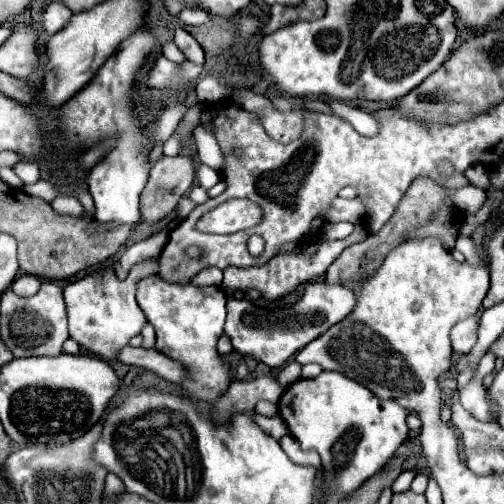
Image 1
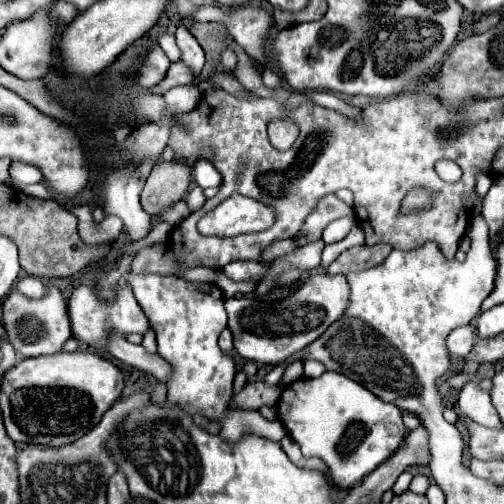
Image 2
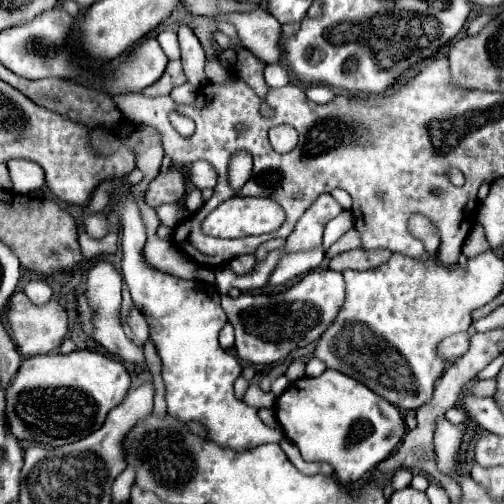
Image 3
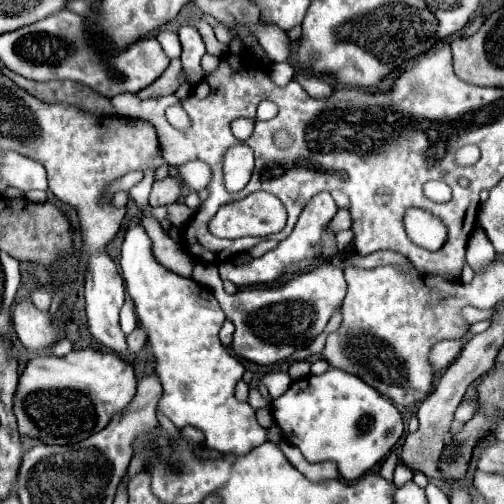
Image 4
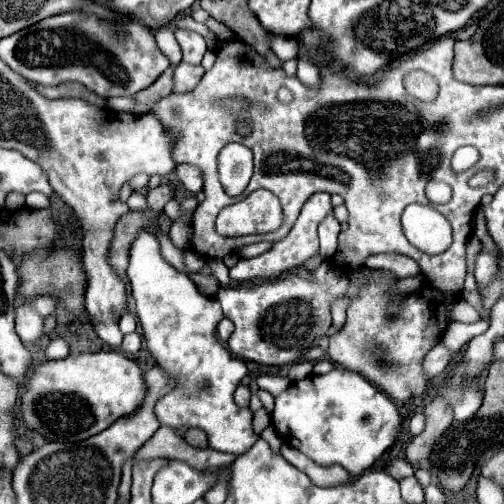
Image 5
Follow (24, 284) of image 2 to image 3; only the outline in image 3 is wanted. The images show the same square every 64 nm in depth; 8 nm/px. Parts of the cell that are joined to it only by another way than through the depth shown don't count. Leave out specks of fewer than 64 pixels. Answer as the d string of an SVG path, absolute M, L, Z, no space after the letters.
M34 280L34 282L28 282L26 288L24 288L26 296L34 302L34 304L46 304L50 298L52 298L52 288L40 280Z

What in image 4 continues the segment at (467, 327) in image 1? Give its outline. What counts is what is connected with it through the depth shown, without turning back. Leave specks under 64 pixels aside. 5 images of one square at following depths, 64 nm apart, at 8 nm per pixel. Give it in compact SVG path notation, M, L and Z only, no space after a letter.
M442 340L440 344L434 344L434 348L430 352L432 368L436 368L436 372L448 368L456 360L456 356L460 354L462 346L464 346L462 340Z

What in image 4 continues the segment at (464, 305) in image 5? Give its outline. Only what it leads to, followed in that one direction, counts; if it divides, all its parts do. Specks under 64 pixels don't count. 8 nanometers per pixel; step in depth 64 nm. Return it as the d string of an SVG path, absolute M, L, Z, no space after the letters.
M468 306L462 314L464 314L464 318L466 318L466 322L468 322L468 324L480 322L480 320L484 320L484 318L492 318L492 310L478 310L478 312L472 312L472 308L470 308L470 306Z

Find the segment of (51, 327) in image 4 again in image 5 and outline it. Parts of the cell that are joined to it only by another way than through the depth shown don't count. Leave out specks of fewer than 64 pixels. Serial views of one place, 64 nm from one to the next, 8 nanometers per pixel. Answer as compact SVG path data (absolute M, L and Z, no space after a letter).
M30 304L16 308L16 334L20 336L22 344L36 344L42 336L42 326L44 320Z

